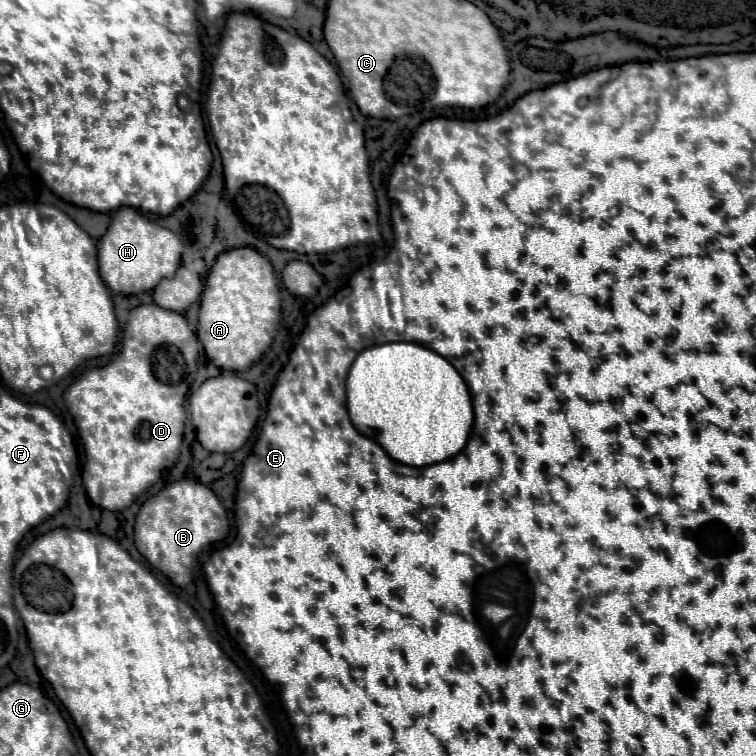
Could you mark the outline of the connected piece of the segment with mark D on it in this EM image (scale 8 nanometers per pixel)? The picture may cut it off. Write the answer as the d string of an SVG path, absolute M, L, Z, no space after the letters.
M156 303L138 305L128 315L122 351L114 357L114 361L86 371L84 377L66 389L64 401L74 417L86 451L82 481L94 505L108 511L122 511L130 507L140 493L160 479L162 469L170 469L176 463L184 433L184 399L196 375L198 351L200 343L188 327L184 315L162 309Z

